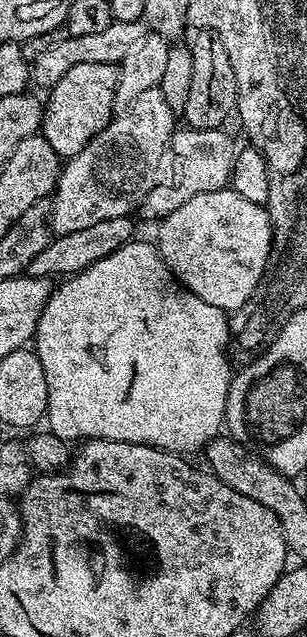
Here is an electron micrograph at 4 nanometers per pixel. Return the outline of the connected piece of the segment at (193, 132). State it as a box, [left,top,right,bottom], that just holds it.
[142,127,238,219]

